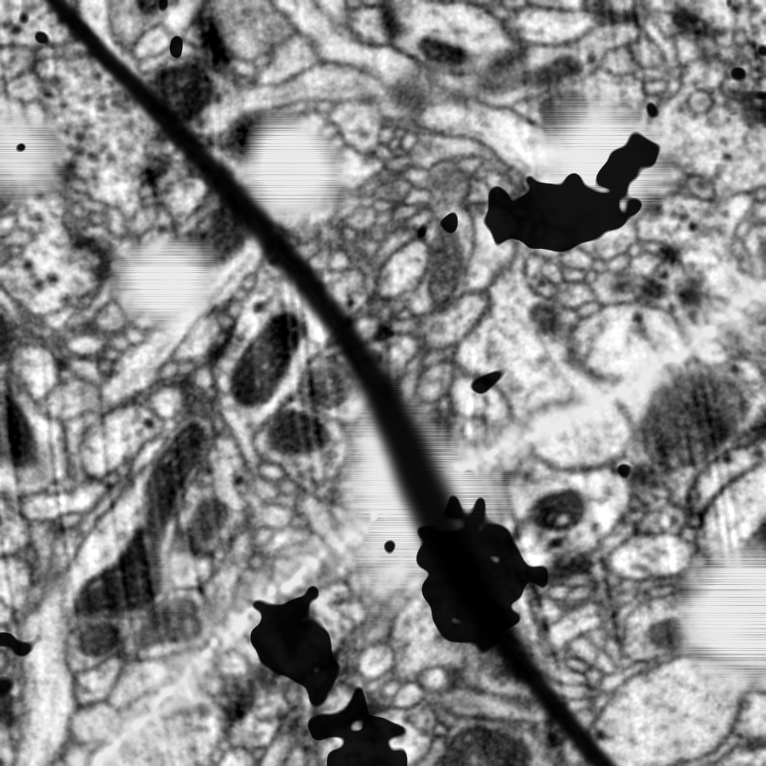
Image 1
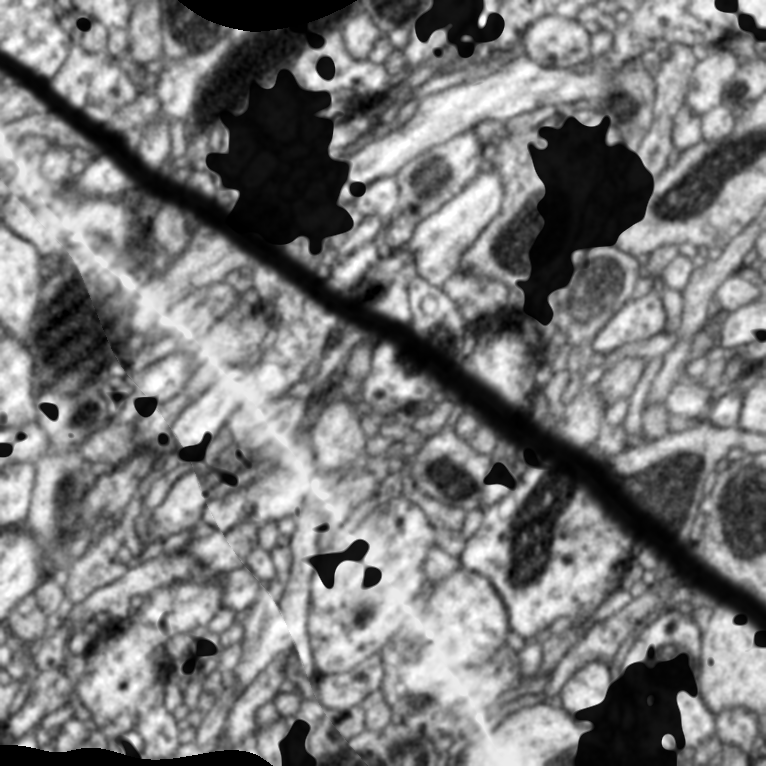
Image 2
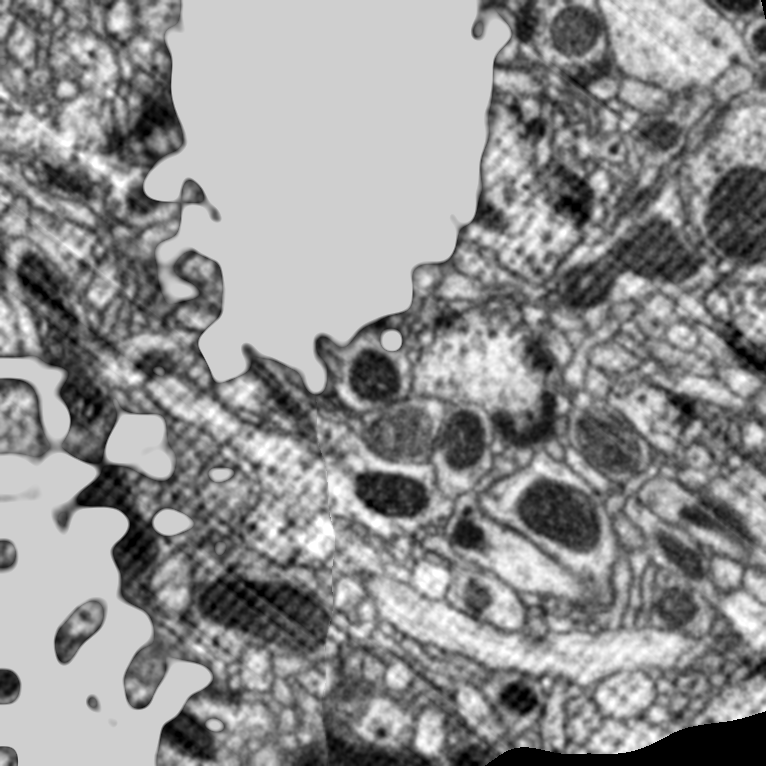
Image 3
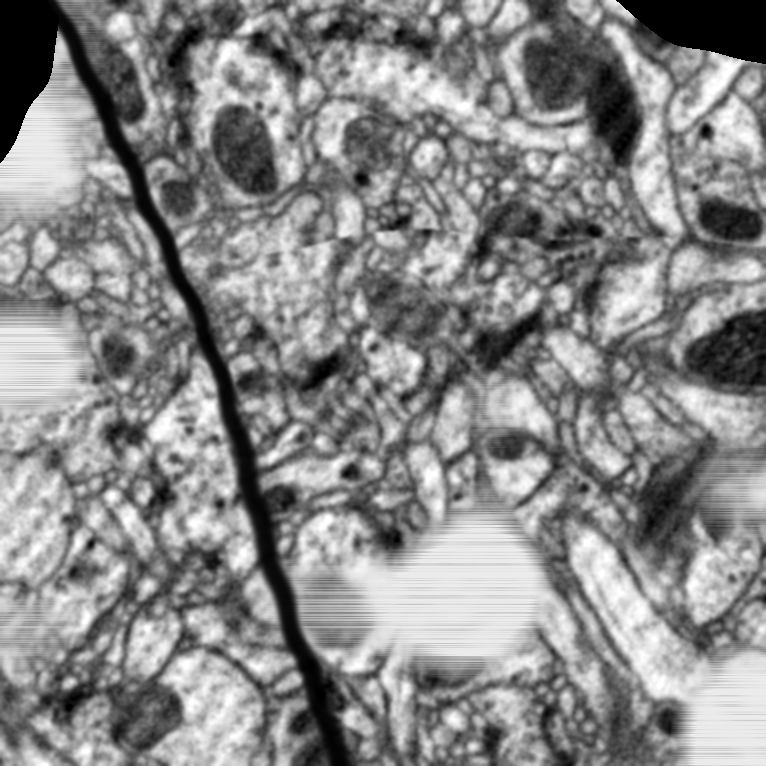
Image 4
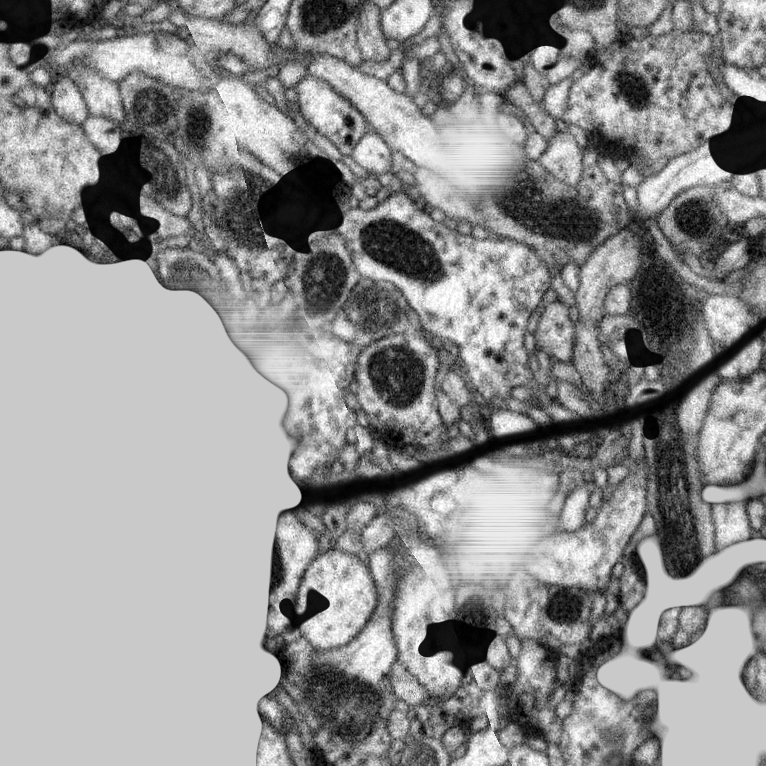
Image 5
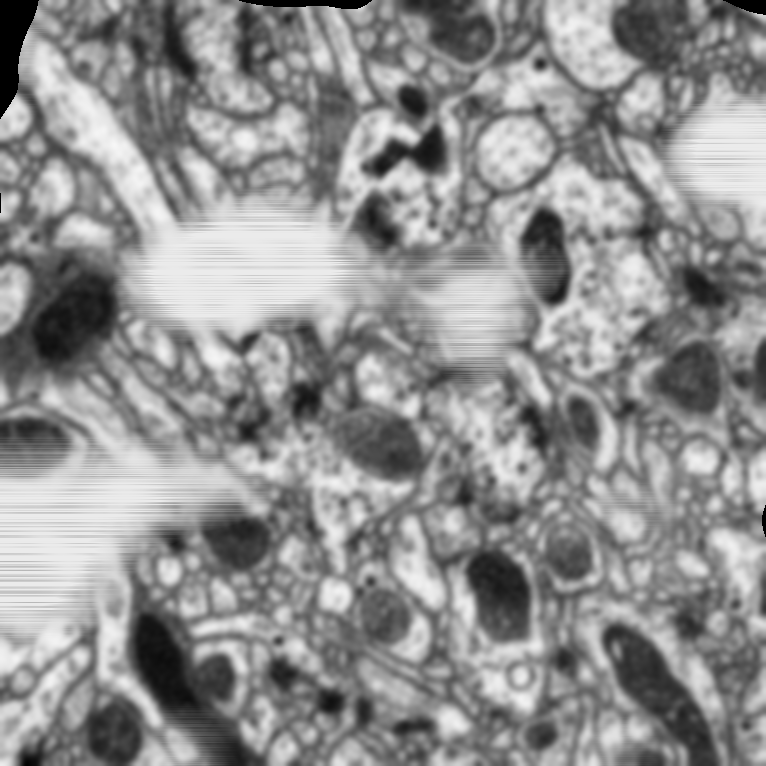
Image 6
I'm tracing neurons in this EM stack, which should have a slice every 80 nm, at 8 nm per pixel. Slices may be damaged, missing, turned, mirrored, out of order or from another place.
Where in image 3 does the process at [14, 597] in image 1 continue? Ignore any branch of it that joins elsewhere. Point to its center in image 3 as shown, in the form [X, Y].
[626, 694]

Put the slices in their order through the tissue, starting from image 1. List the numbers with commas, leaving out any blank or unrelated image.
1, 5, 3, 2, 6, 4

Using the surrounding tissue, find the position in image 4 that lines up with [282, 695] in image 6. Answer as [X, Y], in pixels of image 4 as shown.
[481, 67]

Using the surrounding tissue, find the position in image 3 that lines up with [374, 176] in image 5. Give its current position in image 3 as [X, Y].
[431, 556]

